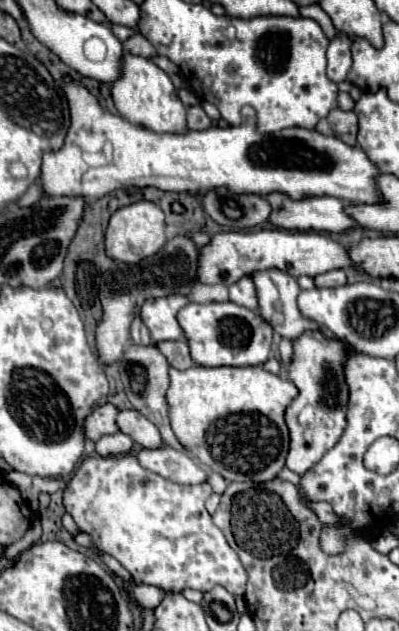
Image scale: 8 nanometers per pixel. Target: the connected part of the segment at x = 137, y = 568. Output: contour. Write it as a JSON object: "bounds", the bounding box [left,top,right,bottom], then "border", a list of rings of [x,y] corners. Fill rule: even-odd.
{"bounds":[64,455,246,595],"border":[[[134,455],[90,457],[82,461],[76,475],[68,483],[68,489],[64,491],[64,507],[74,517],[76,525],[92,537],[96,547],[118,559],[138,583],[158,585],[174,593],[180,593],[186,587],[204,593],[216,585],[222,585],[232,595],[244,595],[246,569],[242,567],[236,551],[226,543],[224,533],[212,523],[212,517],[204,507],[204,501],[210,497],[210,493],[212,489],[208,483],[170,483],[168,479],[140,467]]]}

